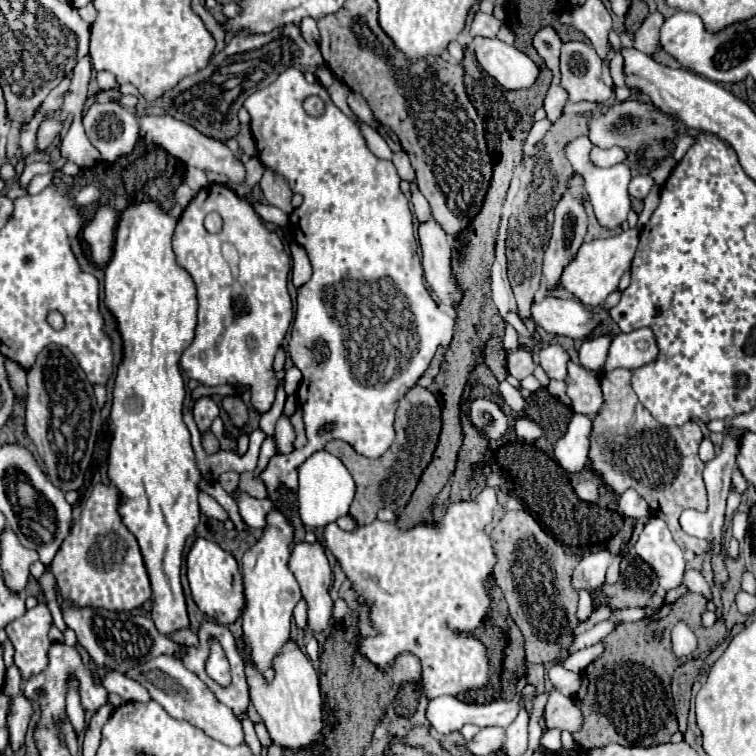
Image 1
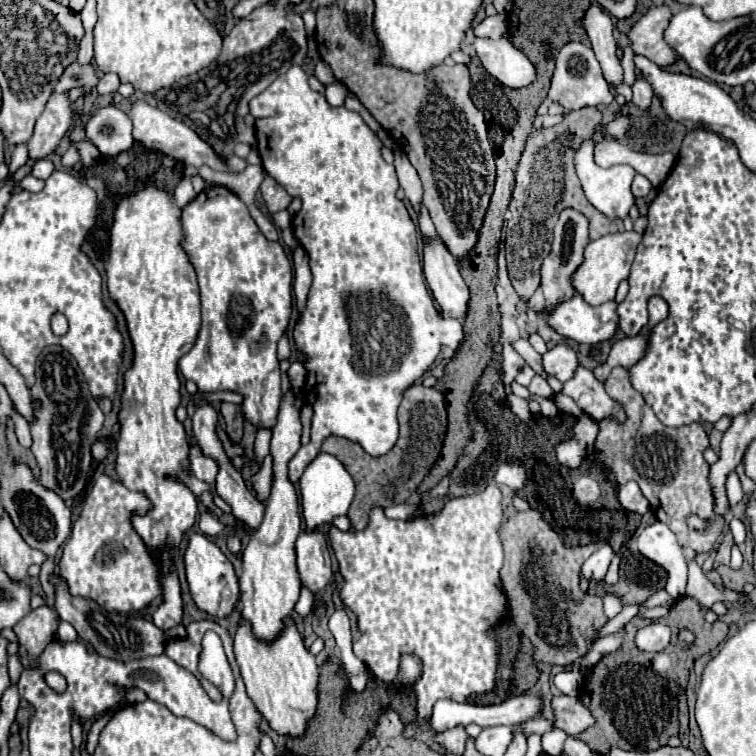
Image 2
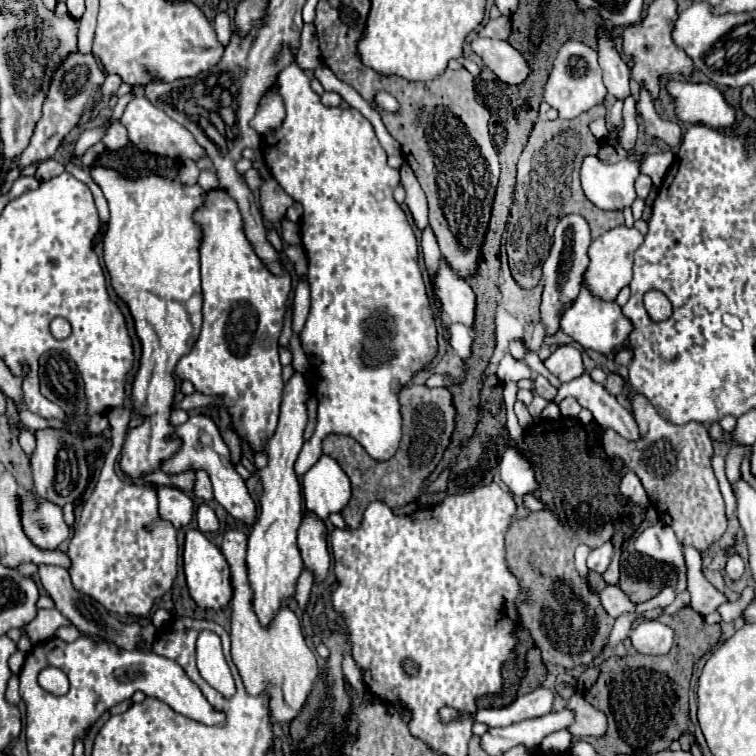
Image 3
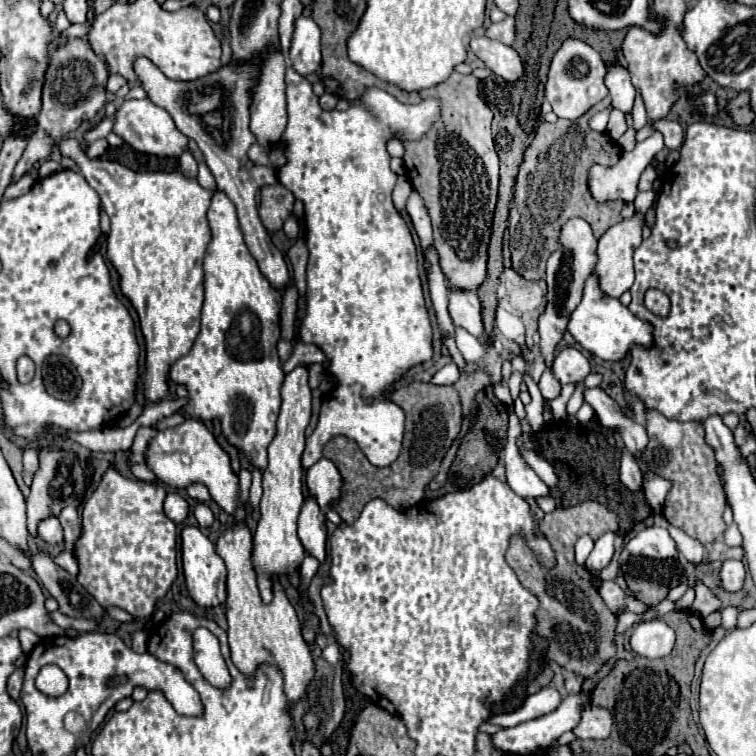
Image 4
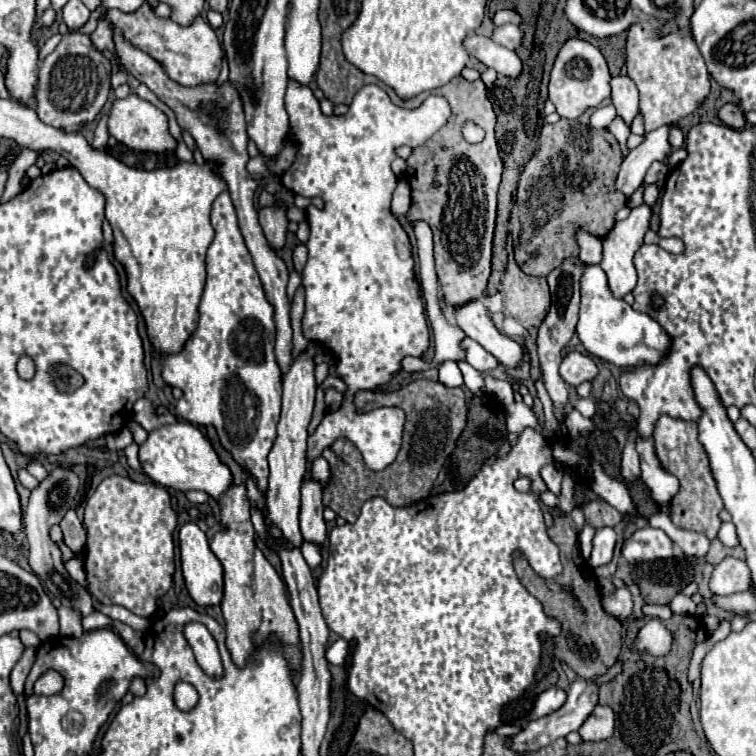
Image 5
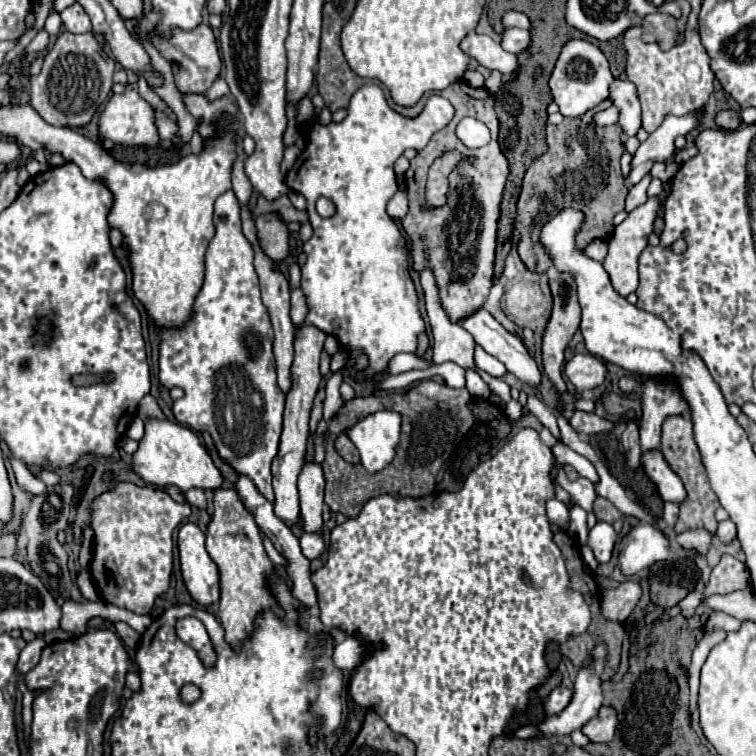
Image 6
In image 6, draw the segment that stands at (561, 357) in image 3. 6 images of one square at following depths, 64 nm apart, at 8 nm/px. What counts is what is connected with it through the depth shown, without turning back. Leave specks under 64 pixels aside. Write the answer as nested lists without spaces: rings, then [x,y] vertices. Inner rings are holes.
[[[574,354],[564,366],[564,374],[582,392],[604,382],[606,366],[592,354]]]

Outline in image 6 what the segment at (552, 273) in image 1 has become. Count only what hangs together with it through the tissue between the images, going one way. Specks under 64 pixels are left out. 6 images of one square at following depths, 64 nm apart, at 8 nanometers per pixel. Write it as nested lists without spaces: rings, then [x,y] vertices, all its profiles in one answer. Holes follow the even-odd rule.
[[[592,240],[586,248],[584,248],[584,254],[588,258],[594,258],[598,262],[602,262],[606,258],[606,252],[608,252],[608,246],[606,246],[606,240]],[[556,272],[554,276],[550,276],[550,290],[554,296],[554,306],[552,306],[552,316],[544,330],[544,340],[542,340],[542,368],[544,368],[544,374],[550,378],[554,392],[564,394],[566,382],[562,380],[562,370],[560,370],[564,364],[564,350],[580,324],[580,306],[578,306],[578,292],[576,292],[574,276],[568,272]]]

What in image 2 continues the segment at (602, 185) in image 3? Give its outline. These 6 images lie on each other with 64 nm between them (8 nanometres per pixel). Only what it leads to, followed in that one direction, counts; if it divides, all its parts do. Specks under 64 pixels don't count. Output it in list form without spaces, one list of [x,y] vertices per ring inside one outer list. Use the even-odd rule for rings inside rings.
[[[584,140],[580,144],[580,148],[574,152],[574,166],[576,166],[576,174],[580,178],[582,190],[588,198],[588,202],[602,212],[608,220],[618,220],[618,218],[626,218],[630,206],[634,204],[634,196],[630,192],[630,184],[634,178],[634,168],[628,164],[618,164],[618,166],[610,166],[610,168],[600,168],[594,158],[592,158],[592,148],[590,148],[590,140]]]

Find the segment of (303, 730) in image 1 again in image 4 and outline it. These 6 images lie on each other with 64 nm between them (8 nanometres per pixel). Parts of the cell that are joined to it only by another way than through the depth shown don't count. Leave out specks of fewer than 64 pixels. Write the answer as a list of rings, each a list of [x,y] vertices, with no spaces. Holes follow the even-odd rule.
[[[240,471],[240,496],[242,496],[242,506],[236,512],[238,526],[232,530],[222,532],[216,552],[224,560],[228,568],[228,600],[226,600],[226,618],[228,618],[228,642],[230,642],[230,652],[232,652],[232,662],[234,666],[244,672],[244,676],[252,676],[260,664],[280,664],[280,672],[284,672],[284,694],[288,700],[292,700],[292,706],[298,704],[304,698],[304,692],[308,690],[308,684],[312,682],[312,676],[316,674],[316,664],[312,658],[312,652],[308,644],[304,644],[304,636],[300,632],[300,620],[288,602],[284,588],[276,582],[274,586],[274,600],[270,604],[262,604],[258,586],[256,586],[256,572],[250,562],[250,548],[252,548],[252,532],[244,524],[246,520],[246,500],[248,500],[248,490],[250,490],[252,475],[249,471]]]

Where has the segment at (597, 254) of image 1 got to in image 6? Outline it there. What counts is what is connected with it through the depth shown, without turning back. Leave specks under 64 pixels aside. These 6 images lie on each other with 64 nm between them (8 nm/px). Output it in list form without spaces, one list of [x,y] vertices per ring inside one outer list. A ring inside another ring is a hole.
[[[648,198],[646,204],[632,210],[628,214],[628,218],[614,228],[612,238],[608,240],[608,256],[602,264],[604,264],[604,268],[612,280],[612,286],[616,288],[616,292],[620,296],[628,296],[630,292],[634,292],[638,288],[638,256],[646,248],[646,240],[648,240],[648,234],[652,232],[652,222],[656,218],[658,208],[660,208],[660,200]]]

